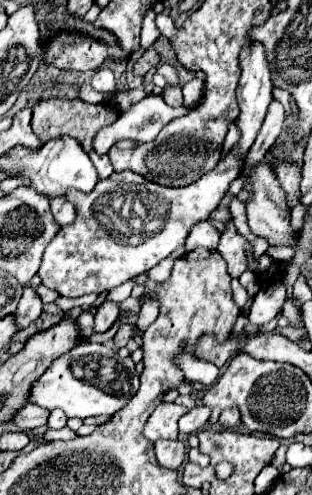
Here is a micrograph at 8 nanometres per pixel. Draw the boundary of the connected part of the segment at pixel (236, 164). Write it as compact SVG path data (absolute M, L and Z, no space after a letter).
M252 42L252 46L244 48L240 66L242 76L236 92L240 106L240 116L236 120L240 140L232 146L226 158L222 158L216 168L204 174L196 184L184 188L164 188L144 180L140 174L124 170L100 180L90 194L74 188L66 190L65 196L76 204L78 216L74 224L60 228L42 256L38 276L44 286L68 298L112 290L168 258L178 246L184 246L194 224L208 220L226 196L230 182L242 174L246 154L254 144L272 102L272 80L260 42Z

